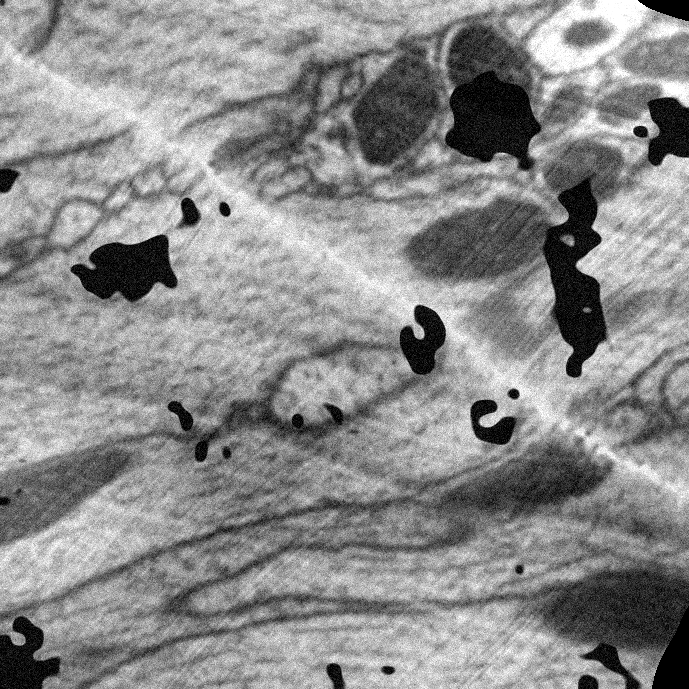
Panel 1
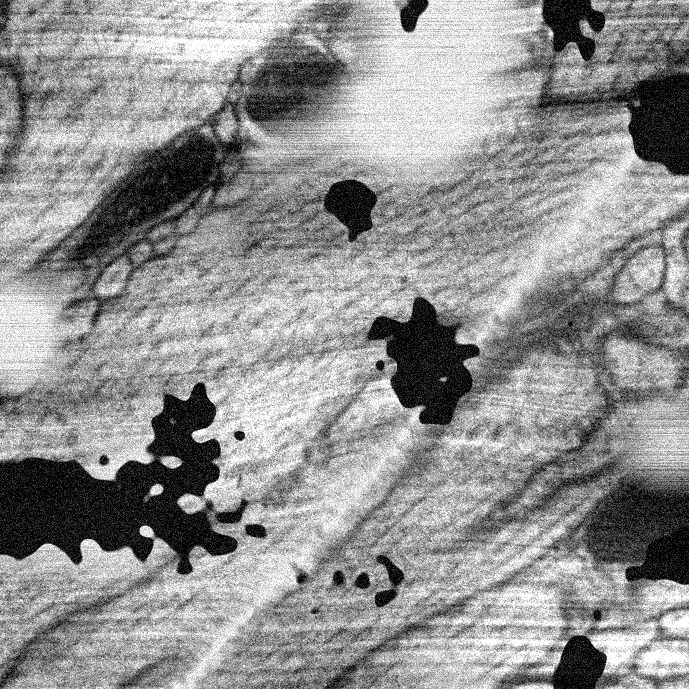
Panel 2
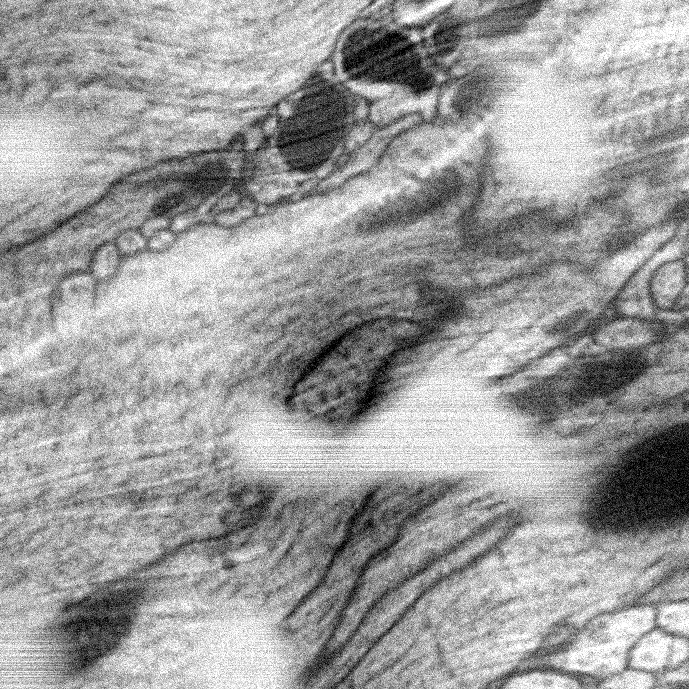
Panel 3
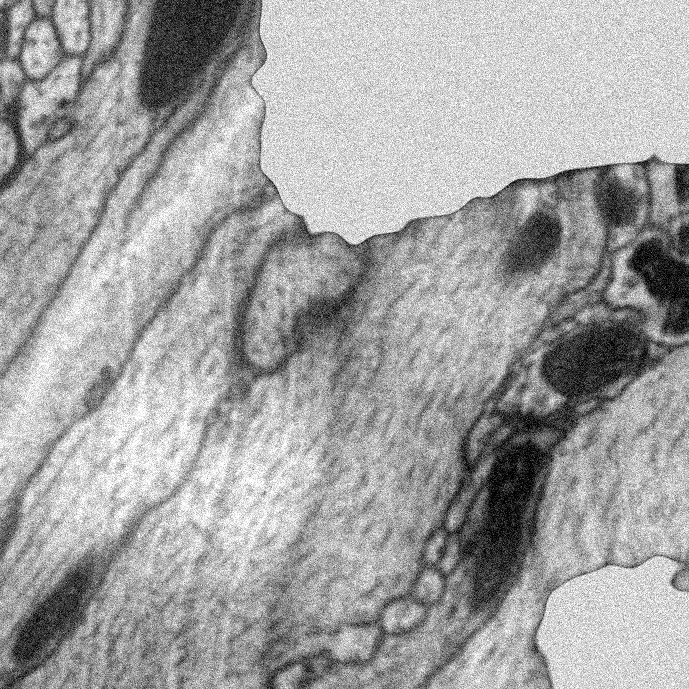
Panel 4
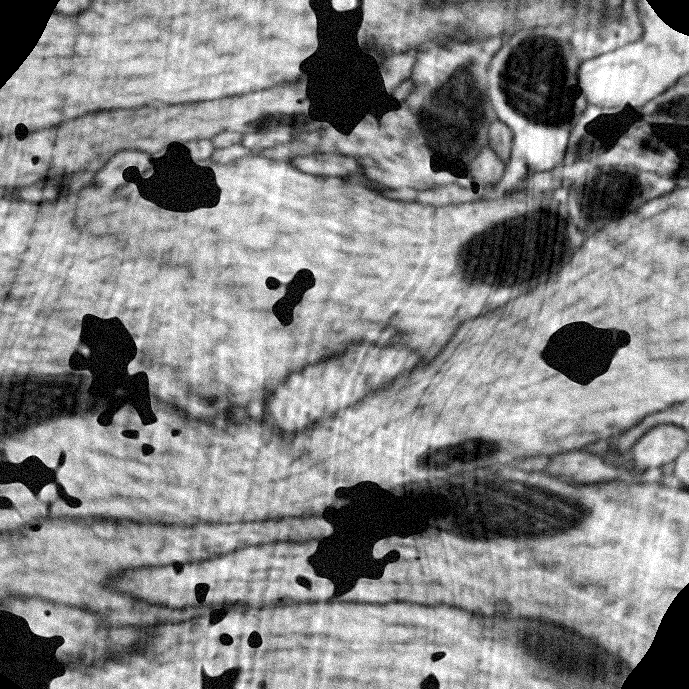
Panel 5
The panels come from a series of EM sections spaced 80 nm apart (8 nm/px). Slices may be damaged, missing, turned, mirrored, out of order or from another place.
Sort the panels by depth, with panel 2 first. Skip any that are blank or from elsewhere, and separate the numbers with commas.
2, 4, 3, 1, 5

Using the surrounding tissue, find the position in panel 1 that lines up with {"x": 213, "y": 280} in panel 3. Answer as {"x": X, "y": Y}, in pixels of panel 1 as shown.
{"x": 257, "y": 230}

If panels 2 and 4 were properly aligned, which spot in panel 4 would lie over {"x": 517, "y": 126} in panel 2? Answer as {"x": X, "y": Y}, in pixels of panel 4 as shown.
{"x": 559, "y": 186}

